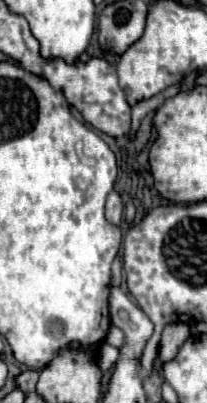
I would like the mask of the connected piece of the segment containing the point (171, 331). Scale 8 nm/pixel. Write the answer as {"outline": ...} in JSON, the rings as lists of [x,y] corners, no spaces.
{"outline":[[[167,324],[163,330],[163,338],[161,338],[161,346],[159,346],[159,358],[161,362],[171,362],[179,348],[183,346],[183,342],[191,336],[191,330],[187,324]]]}

